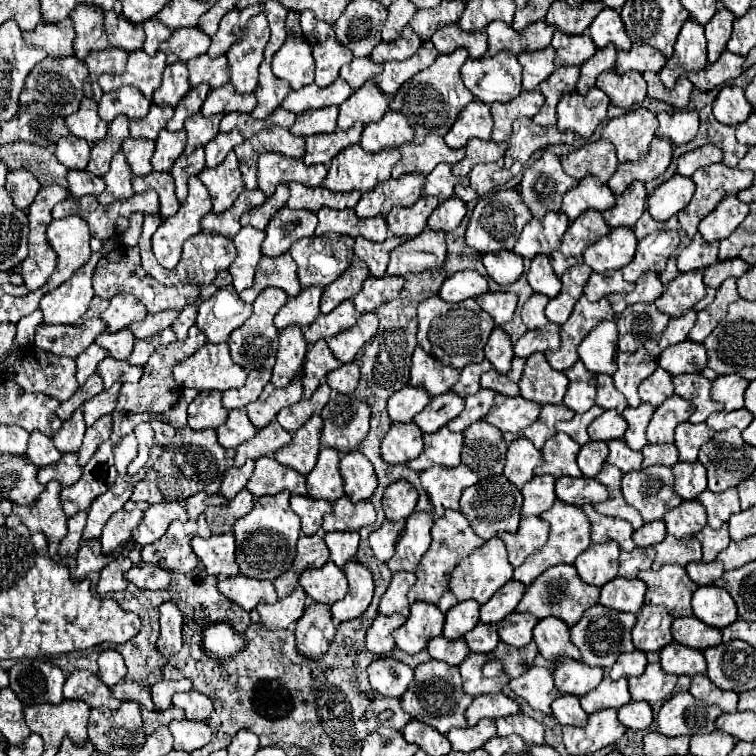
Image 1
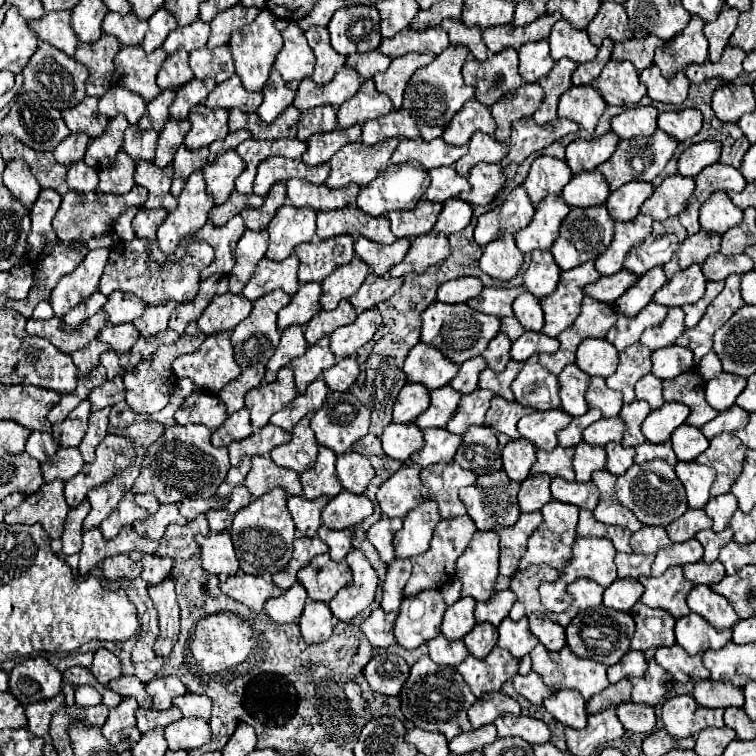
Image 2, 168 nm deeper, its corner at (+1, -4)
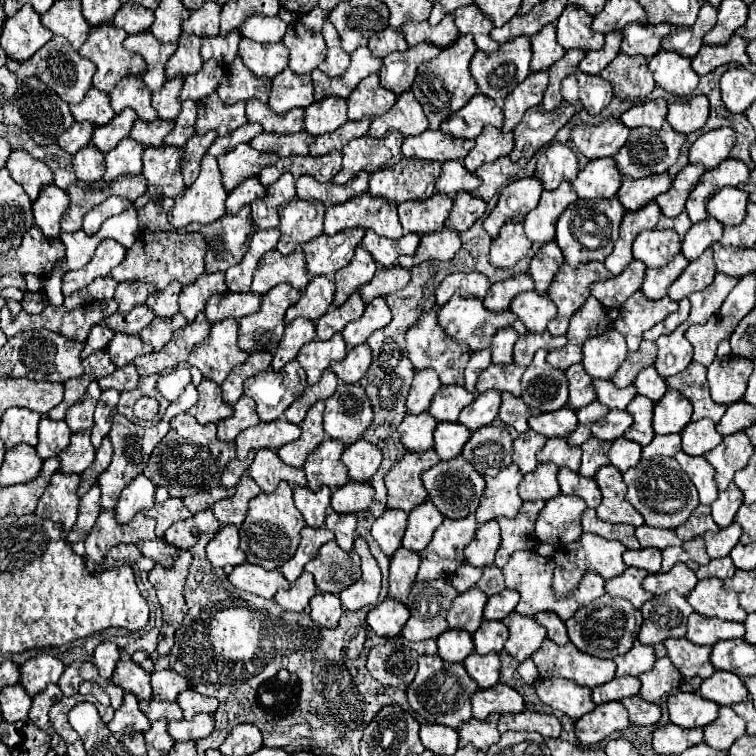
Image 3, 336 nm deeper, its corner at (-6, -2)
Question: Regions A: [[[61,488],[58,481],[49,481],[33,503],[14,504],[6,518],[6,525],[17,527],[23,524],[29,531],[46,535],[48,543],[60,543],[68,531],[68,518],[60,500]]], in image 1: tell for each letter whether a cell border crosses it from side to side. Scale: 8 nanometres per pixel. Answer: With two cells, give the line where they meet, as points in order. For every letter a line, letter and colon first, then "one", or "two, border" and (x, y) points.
A: one

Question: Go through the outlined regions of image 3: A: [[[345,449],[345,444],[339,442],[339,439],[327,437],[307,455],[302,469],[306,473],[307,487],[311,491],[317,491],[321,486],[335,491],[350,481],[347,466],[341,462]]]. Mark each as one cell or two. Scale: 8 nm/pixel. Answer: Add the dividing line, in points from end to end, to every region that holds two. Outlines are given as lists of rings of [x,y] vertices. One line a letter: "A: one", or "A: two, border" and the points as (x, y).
A: one

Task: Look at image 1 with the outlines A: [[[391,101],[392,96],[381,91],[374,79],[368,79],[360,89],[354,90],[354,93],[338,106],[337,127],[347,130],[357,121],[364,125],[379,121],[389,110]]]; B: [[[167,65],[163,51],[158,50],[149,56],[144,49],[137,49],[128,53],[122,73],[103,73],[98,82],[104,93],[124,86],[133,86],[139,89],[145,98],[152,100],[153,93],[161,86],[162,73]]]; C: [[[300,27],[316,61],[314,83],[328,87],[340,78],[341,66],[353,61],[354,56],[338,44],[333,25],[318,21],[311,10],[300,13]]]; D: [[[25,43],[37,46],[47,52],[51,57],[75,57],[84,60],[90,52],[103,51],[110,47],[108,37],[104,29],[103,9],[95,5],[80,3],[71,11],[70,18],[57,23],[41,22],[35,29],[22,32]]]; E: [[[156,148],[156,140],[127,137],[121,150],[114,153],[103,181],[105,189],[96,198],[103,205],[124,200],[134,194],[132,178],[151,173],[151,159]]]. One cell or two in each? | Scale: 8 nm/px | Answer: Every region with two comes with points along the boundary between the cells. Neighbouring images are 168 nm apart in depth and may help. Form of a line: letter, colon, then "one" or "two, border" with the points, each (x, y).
A: one
B: one
C: one
D: two, border (70, 18), (74, 33), (72, 45), (74, 53)
E: two, border (121, 150), (127, 163), (134, 175)

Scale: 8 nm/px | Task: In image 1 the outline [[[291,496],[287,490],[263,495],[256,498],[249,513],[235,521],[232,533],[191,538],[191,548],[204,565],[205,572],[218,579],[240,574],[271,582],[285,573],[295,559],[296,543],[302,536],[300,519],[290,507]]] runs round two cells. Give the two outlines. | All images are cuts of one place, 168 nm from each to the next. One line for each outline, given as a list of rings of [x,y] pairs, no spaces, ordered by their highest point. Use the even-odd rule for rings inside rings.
[[[284,490],[275,495],[256,498],[249,513],[233,525],[236,540],[236,562],[240,575],[273,582],[291,567],[296,554],[296,543],[302,536],[300,519],[290,507],[292,493]]]
[[[233,532],[212,534],[204,539],[203,536],[194,536],[191,538],[191,548],[208,575],[224,579],[239,574]]]

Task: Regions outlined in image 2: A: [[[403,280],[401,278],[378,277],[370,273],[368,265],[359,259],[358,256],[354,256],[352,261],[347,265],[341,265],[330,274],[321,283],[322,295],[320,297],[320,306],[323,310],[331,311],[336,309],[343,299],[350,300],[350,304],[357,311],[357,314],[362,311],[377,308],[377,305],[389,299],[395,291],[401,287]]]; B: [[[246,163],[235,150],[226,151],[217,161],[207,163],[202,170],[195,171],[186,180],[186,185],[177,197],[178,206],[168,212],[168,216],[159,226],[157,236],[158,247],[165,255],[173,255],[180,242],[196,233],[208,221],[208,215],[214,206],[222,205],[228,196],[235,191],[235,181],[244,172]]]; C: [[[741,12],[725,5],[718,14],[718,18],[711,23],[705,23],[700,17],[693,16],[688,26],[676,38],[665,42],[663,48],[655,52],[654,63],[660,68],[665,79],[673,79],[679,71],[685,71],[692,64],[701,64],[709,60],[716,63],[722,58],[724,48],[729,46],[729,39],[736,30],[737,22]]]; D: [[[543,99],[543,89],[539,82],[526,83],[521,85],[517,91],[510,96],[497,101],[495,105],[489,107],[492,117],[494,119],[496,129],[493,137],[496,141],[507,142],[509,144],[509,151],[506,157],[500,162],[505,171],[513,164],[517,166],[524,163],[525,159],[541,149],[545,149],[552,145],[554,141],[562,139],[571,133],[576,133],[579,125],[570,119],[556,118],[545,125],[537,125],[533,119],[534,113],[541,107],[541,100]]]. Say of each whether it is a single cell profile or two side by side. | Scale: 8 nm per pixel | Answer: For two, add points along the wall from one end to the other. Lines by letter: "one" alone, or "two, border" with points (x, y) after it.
A: two, border (369, 272), (357, 291), (348, 299)
B: two, border (202, 170), (205, 191), (215, 205)
C: two, border (705, 23), (702, 32), (708, 42), (707, 59)
D: two, border (532, 117), (520, 118), (510, 126), (508, 142)

